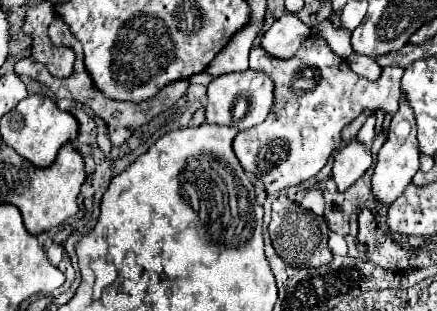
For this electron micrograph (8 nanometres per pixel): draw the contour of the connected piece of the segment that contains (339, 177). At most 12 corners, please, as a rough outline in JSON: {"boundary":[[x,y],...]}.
{"boundary":[[357,139],[339,149],[331,171],[347,191],[371,167],[369,149]]}

